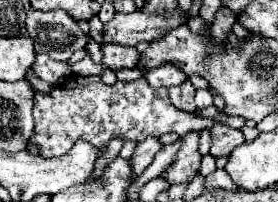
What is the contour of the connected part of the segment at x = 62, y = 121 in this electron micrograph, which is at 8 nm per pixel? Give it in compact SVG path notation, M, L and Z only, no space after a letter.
M73 75L65 83L57 85L51 95L37 93L33 119L35 131L31 135L31 143L37 143L41 155L45 157L67 153L77 139L85 139L97 147L103 147L113 135L121 135L125 141L143 141L149 135L163 135L167 131L183 135L187 131L211 129L219 123L215 117L179 111L169 101L167 89L153 89L143 77L131 83L117 81L115 85L105 85L99 75Z

